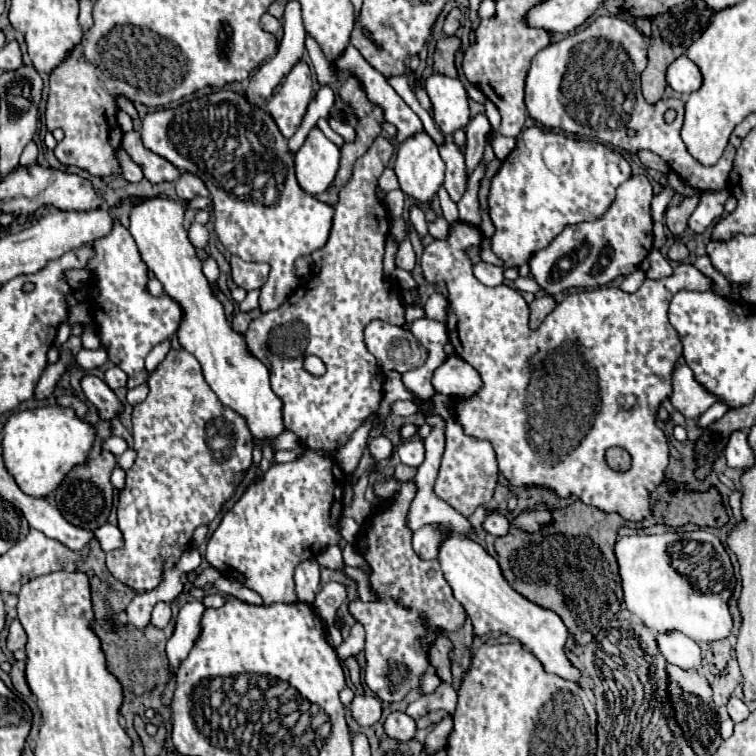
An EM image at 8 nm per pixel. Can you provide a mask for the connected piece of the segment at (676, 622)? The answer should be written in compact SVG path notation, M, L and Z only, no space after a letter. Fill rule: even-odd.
M681 531L681 533L661 533L661 535L631 535L619 537L615 545L615 555L619 561L621 585L625 593L627 609L639 617L655 633L681 631L697 643L711 643L729 637L733 629L733 615L729 611L729 599L735 591L735 573L731 559L721 545L719 537L707 531Z

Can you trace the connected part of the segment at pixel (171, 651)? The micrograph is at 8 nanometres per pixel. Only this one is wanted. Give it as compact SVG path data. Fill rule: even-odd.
M189 601L181 607L175 631L167 641L167 657L171 671L179 667L179 663L189 655L195 641L199 639L199 617L203 617L205 611L207 607L203 605L203 601Z

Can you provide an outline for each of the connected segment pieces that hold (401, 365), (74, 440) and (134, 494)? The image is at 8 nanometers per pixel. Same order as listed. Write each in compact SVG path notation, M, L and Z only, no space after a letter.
M371 321L365 327L365 345L375 355L381 369L385 369L385 371L395 369L399 373L405 373L405 371L411 371L411 369L423 365L427 358L426 349L418 341L415 341L415 337L409 331L389 325L389 323L383 323L383 321Z
M35 407L13 413L3 427L3 459L7 471L15 477L23 493L47 497L59 487L59 481L75 467L87 461L93 447L95 427L79 419L73 409Z
M171 349L167 353L167 357L163 359L163 363L149 377L149 395L147 395L147 399L133 407L133 439L135 439L133 449L137 449L137 459L135 459L133 467L127 469L125 487L119 491L119 505L117 505L117 521L119 521L119 529L121 529L121 533L125 537L125 545L107 553L107 569L111 571L111 575L117 581L121 581L123 585L131 587L137 593L147 593L147 591L151 591L151 589L155 589L157 585L163 583L163 577L165 577L167 569L173 569L179 563L179 557L191 547L193 531L199 525L211 523L223 511L223 505L233 497L233 493L243 483L243 477L245 477L247 469L251 467L251 453L253 453L253 443L251 443L251 449L249 449L249 437L251 437L251 431L247 429L247 421L243 421L243 417L239 417L239 413L235 413L233 409L227 409L217 399L217 395L211 391L211 387L203 379L203 371L201 371L199 361L191 353L187 353L183 349L179 349L179 351Z

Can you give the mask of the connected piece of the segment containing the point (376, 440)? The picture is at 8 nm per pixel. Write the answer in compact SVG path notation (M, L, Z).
M379 435L379 437L371 437L367 449L371 451L371 457L373 457L375 463L381 463L383 459L389 459L391 453L393 453L393 445L391 445L391 441L389 441L387 437L383 437L383 435Z

